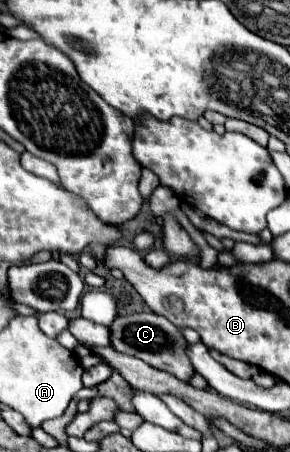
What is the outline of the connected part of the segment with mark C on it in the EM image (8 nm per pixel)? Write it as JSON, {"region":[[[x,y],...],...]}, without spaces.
{"region":[[[134,312],[134,314],[120,314],[114,322],[112,322],[112,346],[116,346],[116,350],[124,352],[124,354],[132,354],[144,362],[148,362],[150,366],[170,372],[176,378],[188,382],[196,370],[186,354],[188,348],[188,340],[184,338],[182,330],[176,328],[170,320],[166,320],[164,316],[156,314],[156,312]]]}

